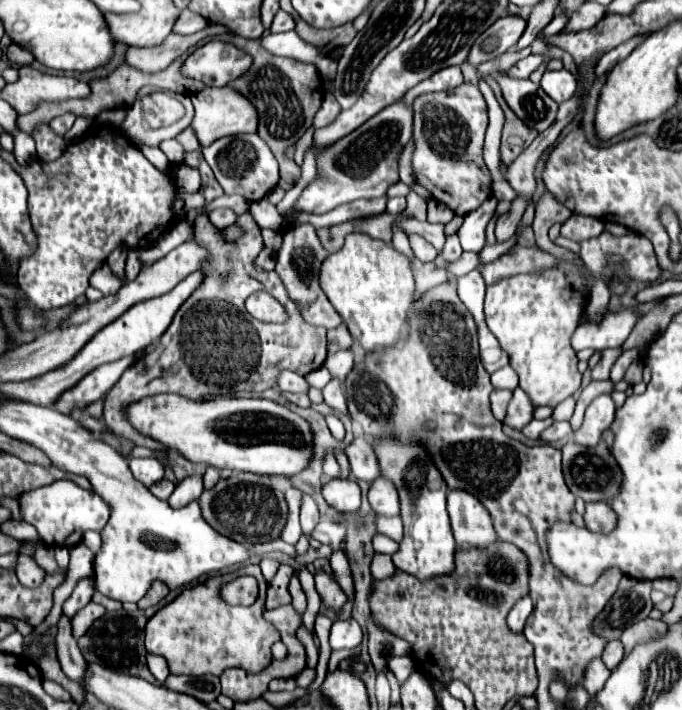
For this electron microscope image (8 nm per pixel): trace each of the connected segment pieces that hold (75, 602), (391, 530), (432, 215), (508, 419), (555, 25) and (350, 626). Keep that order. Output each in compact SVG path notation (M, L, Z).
M92 577L80 579L78 585L76 585L76 589L72 591L72 595L64 603L64 613L68 613L68 617L72 617L80 607L84 607L92 599L92 593L94 593Z
M376 517L376 533L382 533L394 541L400 541L402 535L402 523L398 517L388 519L388 517Z
M431 199L428 203L428 223L447 224L454 217L454 212L446 205Z
M516 387L502 423L512 429L520 429L520 427L524 427L524 423L528 423L532 419L532 413L534 413L534 407L532 407L528 395L524 395L524 391L520 387Z
M558 9L556 15L554 15L554 19L550 21L550 25L548 25L542 33L544 33L544 37L552 37L552 35L556 35L564 25L566 25L566 13L564 13L562 9Z
M354 619L336 621L330 629L330 647L332 649L352 649L362 643L362 629Z

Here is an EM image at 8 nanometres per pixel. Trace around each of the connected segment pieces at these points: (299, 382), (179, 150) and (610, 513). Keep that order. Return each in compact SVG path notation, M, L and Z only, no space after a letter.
M284 371L278 377L278 389L280 391L290 391L290 393L308 393L310 385L302 375L296 375L292 371Z
M170 139L170 141L162 141L158 147L162 149L170 163L180 164L183 162L185 151L182 145L180 145L176 139Z
M596 501L596 503L586 503L586 513L584 513L584 523L590 531L596 533L610 533L612 527L616 527L616 513L614 509L604 503L604 501Z

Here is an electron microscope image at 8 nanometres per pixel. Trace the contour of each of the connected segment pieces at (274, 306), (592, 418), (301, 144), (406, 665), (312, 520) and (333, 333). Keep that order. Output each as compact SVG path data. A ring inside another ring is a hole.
M252 293L246 299L246 309L252 317L264 323L286 323L288 321L286 307L282 307L280 301L276 301L268 293Z
M610 395L596 397L588 405L586 415L584 415L584 423L572 435L572 441L578 443L578 445L584 445L584 447L596 447L598 441L600 441L602 431L606 431L612 425L614 411L616 411L616 405L614 405Z
M310 127L308 131L295 143L294 161L298 165L302 165L305 153L313 143L314 127Z
M394 657L394 659L390 659L388 669L396 675L398 683L404 683L408 679L408 675L414 671L414 663L410 657Z
M304 495L302 511L300 511L300 525L302 525L302 533L304 533L304 535L310 535L318 521L320 521L320 513L318 513L316 503L312 501L312 497Z
M344 323L338 325L336 329L328 331L328 345L336 345L336 349L352 347L352 335Z

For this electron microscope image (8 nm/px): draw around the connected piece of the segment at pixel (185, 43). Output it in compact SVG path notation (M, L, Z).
M208 25L206 31L200 31L200 33L188 35L188 37L172 33L156 47L128 47L124 61L134 69L140 69L146 73L156 73L156 71L168 67L178 55L182 55L188 47L196 45L200 39L210 37L210 35L222 35L226 31L228 29L222 25Z

